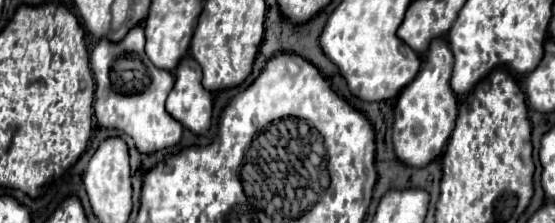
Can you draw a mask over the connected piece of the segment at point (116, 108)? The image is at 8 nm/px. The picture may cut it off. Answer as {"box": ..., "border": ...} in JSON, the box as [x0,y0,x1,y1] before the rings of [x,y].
{"box":[91,26,183,154],"border":[[[141,26],[129,30],[129,34],[119,44],[111,44],[105,38],[97,42],[91,52],[91,70],[95,76],[93,110],[101,128],[117,128],[125,132],[133,138],[139,152],[153,154],[179,144],[183,126],[175,122],[165,110],[165,100],[171,92],[175,76],[153,66],[143,46],[145,34]]]}

